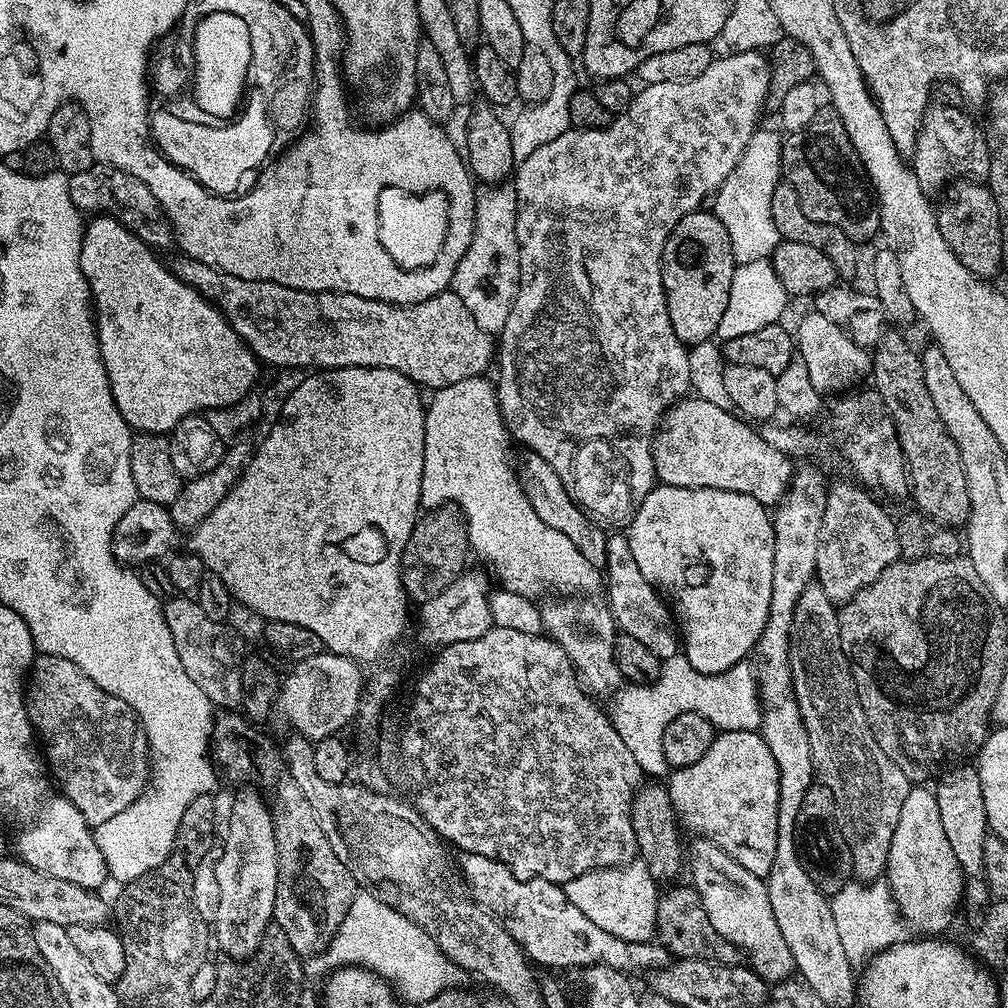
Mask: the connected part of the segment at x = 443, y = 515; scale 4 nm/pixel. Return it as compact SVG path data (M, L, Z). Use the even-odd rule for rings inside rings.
M445 506L423 513L407 540L401 564L403 586L409 599L423 602L436 597L464 574L468 556L468 529L455 507Z

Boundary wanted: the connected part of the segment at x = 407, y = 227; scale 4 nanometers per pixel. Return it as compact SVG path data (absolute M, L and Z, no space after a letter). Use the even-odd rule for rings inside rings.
M384 184L376 196L376 240L396 270L404 274L430 272L440 266L452 228L454 196L440 188L410 190L404 184Z

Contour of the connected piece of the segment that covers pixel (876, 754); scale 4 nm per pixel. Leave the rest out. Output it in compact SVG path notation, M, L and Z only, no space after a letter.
M815 582L808 585L807 590L802 594L802 598L798 598L798 606L794 606L792 633L790 634L790 658L792 659L792 681L794 682L794 690L796 691L796 701L798 702L800 713L804 719L806 734L810 738L812 765L816 767L816 776L818 777L819 783L826 785L836 799L836 807L838 809L838 832L846 842L846 846L850 846L852 875L860 882L879 880L885 875L888 866L890 842L894 838L894 830L898 826L898 818L902 818L902 802L906 802L906 794L908 793L910 782L906 778L906 774L902 774L902 770L898 770L898 766L894 766L894 762L890 762L890 758L886 758L886 754L882 754L882 746L878 746L878 742L874 738L872 727L869 726L866 714L860 705L860 699L856 696L856 685L852 682L852 668L848 665L848 659L842 650L842 638L838 630L837 605L832 604L830 598L826 598L826 594L821 590L819 584Z

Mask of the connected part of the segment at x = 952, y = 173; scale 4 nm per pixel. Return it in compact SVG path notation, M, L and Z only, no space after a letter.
M929 103L928 109L924 111L924 116L920 120L920 133L916 136L916 146L914 155L910 160L910 167L916 173L918 186L929 194L939 193L947 189L948 185L965 178L969 180L987 181L990 174L990 158L988 157L988 142L983 131L976 129L976 124L960 108L955 108L952 104Z

